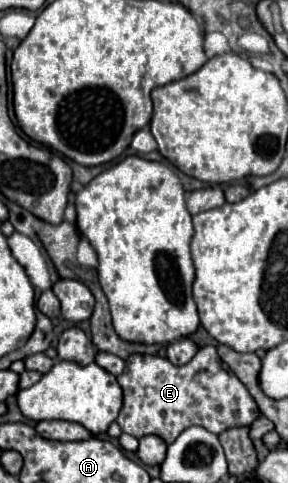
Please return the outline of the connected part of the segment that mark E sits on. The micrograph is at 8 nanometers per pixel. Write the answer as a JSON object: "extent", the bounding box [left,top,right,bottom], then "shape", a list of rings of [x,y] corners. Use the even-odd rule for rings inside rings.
{"extent":[117,346,261,444],"shape":[[[203,346],[195,358],[183,366],[175,366],[161,356],[131,354],[117,382],[123,388],[123,408],[117,424],[135,438],[155,434],[171,444],[191,424],[221,434],[229,428],[251,426],[261,414],[243,382],[223,366],[215,346]]]}

